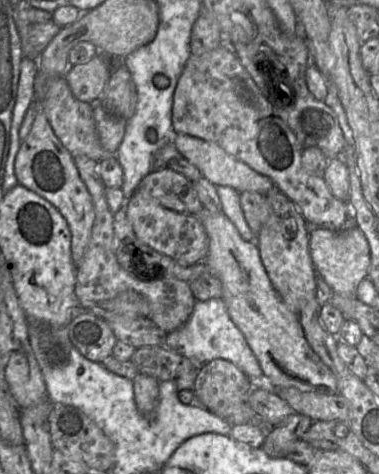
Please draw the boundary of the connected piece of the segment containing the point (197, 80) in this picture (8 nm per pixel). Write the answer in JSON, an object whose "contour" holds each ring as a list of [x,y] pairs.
{"contour":[[[221,44],[204,54],[189,56],[173,95],[172,126],[175,134],[214,142],[235,159],[244,162],[259,174],[268,176],[296,204],[308,224],[333,231],[349,230],[357,226],[350,206],[333,196],[324,177],[304,169],[304,148],[284,120],[275,113],[272,102],[258,88],[231,46]]]}

